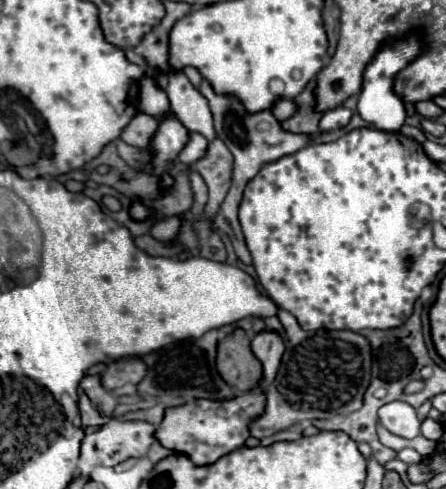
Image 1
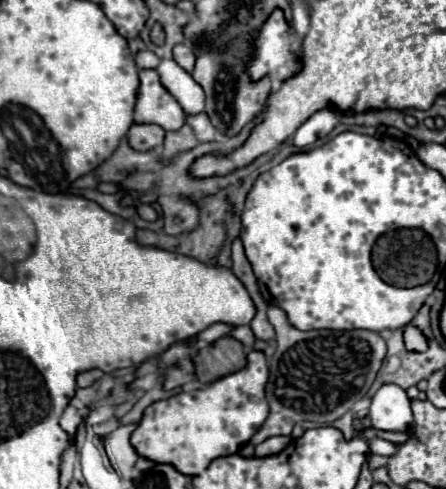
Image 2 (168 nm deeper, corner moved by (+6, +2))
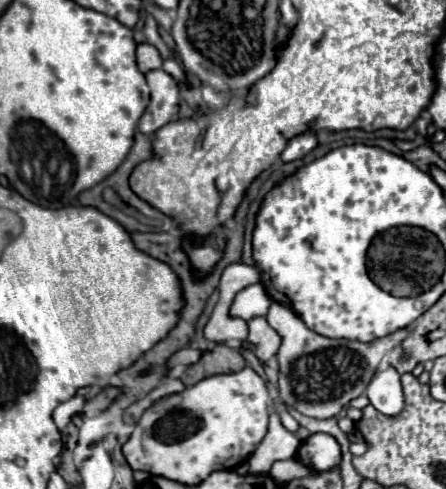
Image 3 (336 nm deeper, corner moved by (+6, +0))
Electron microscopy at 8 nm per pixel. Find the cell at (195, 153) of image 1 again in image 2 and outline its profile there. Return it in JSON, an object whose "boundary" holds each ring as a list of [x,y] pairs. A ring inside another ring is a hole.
{"boundary":[[[154,69],[140,71],[140,87],[134,107],[136,123],[156,123],[164,131],[178,131],[186,123],[186,115],[178,101],[164,89]]]}

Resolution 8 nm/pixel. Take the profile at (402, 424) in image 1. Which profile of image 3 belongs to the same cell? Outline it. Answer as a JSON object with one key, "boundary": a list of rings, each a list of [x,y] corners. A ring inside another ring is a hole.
{"boundary":[[[382,367],[374,373],[366,397],[370,403],[384,415],[398,415],[404,407],[404,397],[402,397],[402,385],[400,385],[400,375],[394,367]]]}

